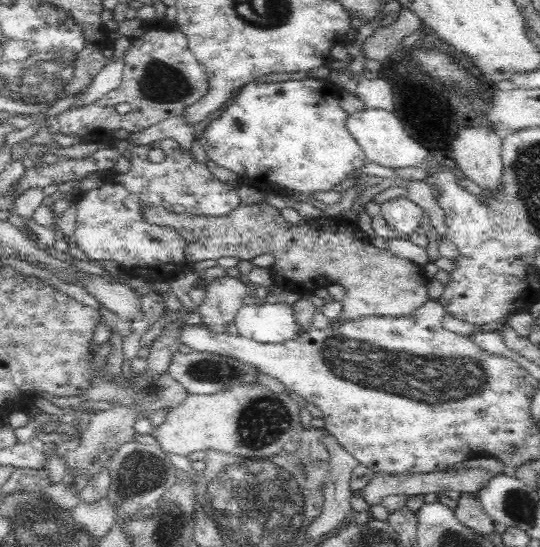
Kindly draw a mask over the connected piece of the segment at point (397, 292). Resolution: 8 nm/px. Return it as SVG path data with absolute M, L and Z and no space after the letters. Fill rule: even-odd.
M264 202L252 206L239 206L222 217L186 215L165 209L160 205L151 205L151 203L140 203L138 212L144 222L154 226L172 227L188 238L186 261L208 261L208 259L217 260L222 257L236 257L238 260L252 261L260 254L271 253L275 258L274 263L269 267L274 279L272 284L282 290L293 291L304 296L316 289L326 288L328 285L340 285L346 291L346 295L341 301L343 311L336 325L364 316L398 317L409 314L429 300L428 285L431 279L426 276L424 265L404 257L397 257L388 248L378 251L371 244L371 237L360 228L360 225L343 216L340 216L340 219L326 216L320 219L298 218L296 223L288 223L276 209Z

